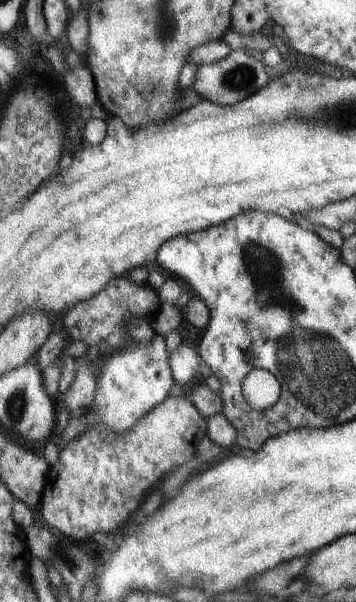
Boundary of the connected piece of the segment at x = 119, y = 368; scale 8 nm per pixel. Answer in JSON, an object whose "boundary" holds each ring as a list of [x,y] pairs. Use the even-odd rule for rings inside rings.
{"boundary":[[[156,334],[151,344],[136,343],[123,348],[121,351],[112,352],[109,355],[109,359],[105,360],[105,364],[103,364],[101,378],[96,380],[96,393],[94,394],[94,404],[91,408],[99,414],[100,423],[96,425],[108,426],[116,433],[125,432],[150,410],[153,410],[161,402],[164,402],[169,397],[169,392],[171,392],[174,384],[176,382],[168,363],[168,351],[165,347],[165,339],[161,338],[158,334]]]}

